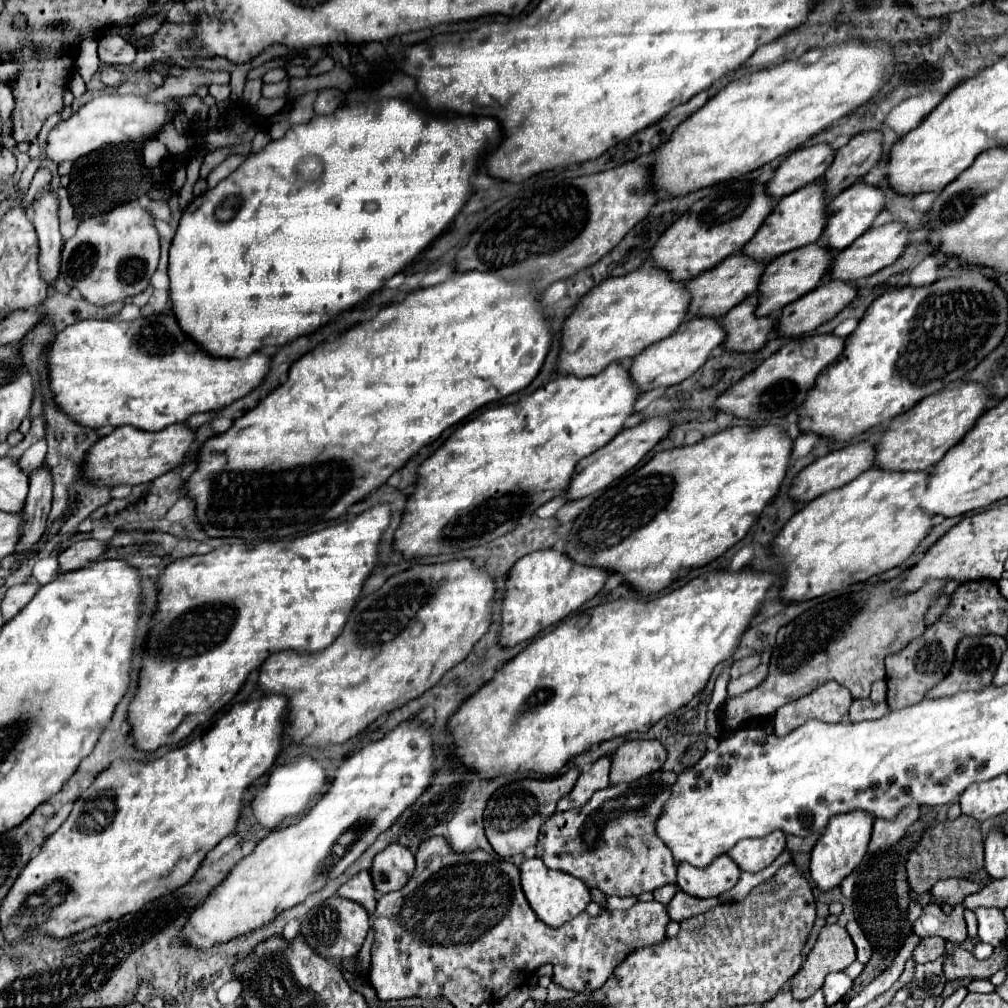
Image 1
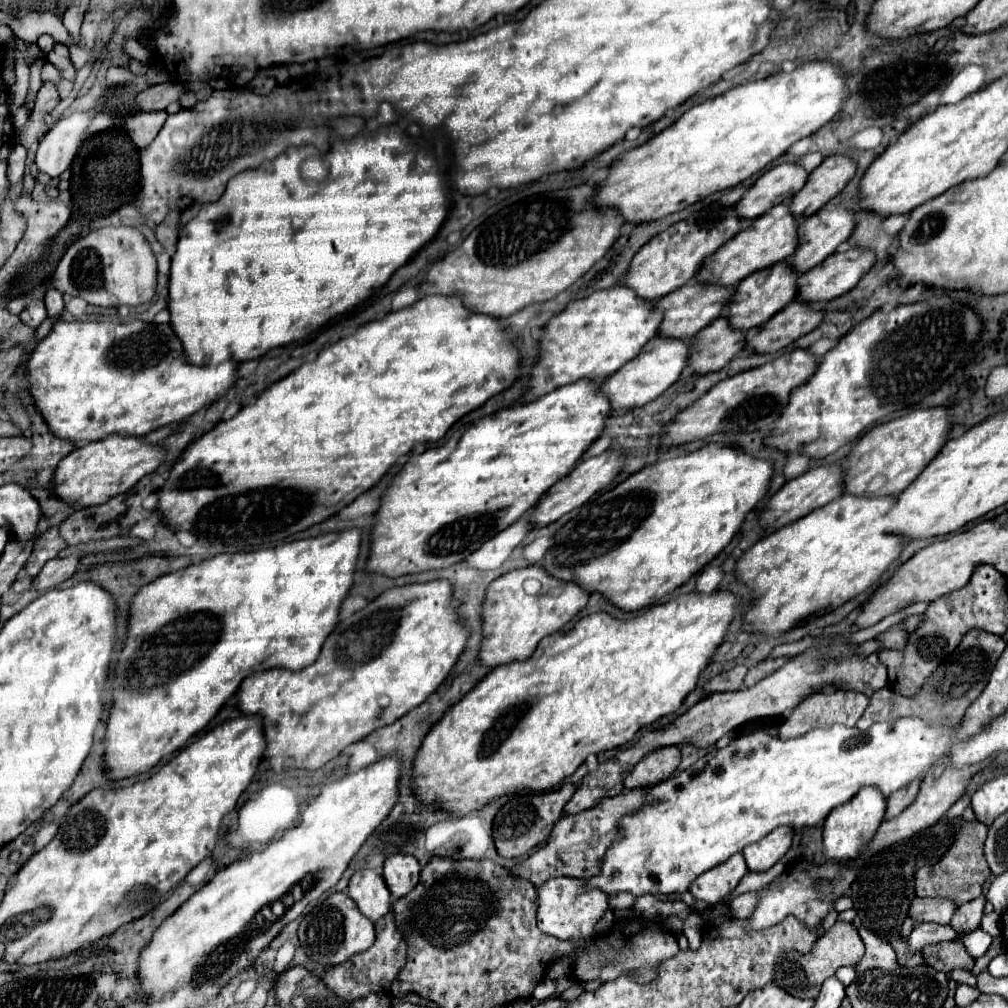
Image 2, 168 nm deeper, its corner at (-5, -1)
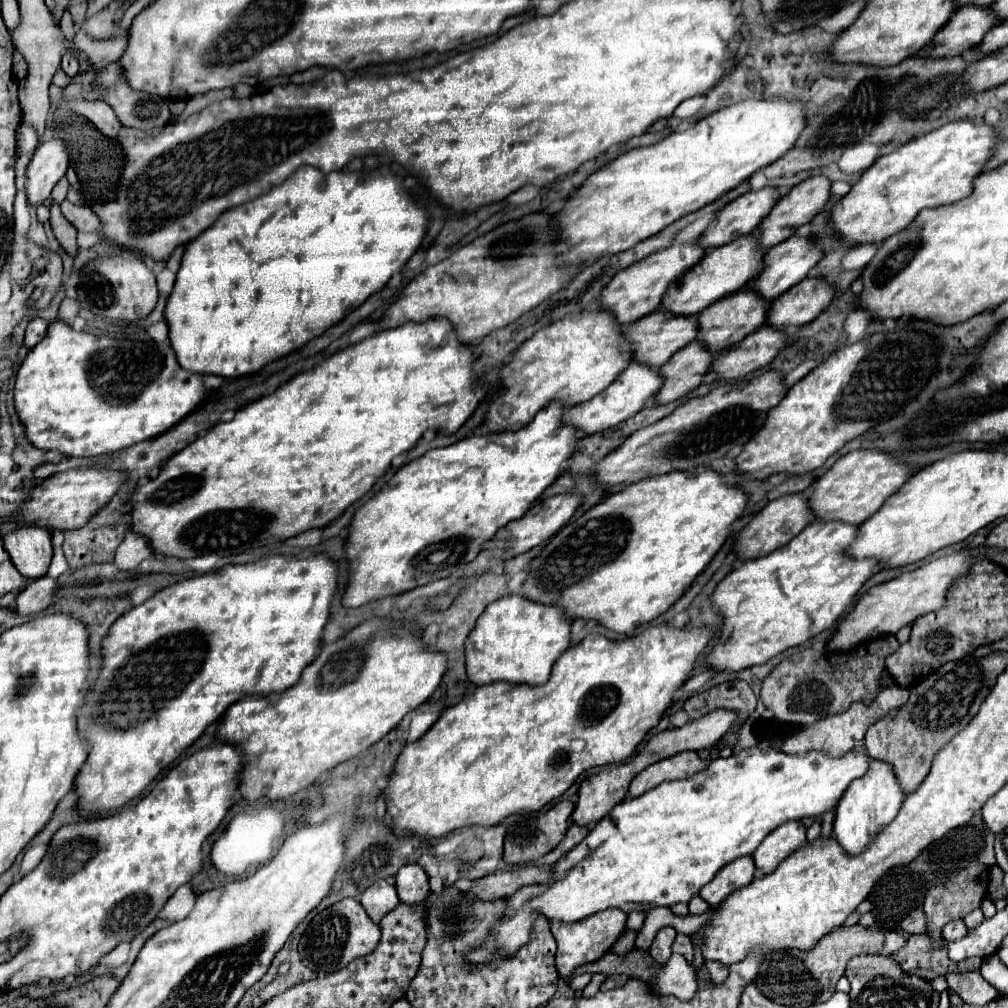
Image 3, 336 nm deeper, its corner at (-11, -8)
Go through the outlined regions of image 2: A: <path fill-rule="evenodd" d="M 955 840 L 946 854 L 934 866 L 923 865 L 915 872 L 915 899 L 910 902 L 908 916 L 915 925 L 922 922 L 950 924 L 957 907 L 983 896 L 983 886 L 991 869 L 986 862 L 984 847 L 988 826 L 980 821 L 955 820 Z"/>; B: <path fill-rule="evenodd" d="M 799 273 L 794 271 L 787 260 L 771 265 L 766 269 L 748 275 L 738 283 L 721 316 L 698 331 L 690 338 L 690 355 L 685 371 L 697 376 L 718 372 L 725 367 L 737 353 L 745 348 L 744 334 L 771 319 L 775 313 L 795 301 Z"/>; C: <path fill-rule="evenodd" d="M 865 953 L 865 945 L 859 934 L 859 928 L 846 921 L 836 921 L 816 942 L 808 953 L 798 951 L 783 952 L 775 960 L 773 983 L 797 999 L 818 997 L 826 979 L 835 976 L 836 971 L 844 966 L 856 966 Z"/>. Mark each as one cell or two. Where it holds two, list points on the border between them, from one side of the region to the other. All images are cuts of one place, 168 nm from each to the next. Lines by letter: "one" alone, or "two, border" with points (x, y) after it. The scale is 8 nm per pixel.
A: two, border (916, 896), (946, 898), (950, 899), (957, 906)
B: two, border (721, 316), (735, 329), (744, 332)
C: one

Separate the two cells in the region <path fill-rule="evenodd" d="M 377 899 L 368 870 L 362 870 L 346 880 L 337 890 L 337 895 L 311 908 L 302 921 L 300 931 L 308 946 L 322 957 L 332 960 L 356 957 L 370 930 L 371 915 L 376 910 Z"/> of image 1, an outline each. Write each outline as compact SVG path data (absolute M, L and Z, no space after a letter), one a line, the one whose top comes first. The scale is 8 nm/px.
M362 870L346 880L337 890L337 895L361 904L370 916L376 910L378 896L368 870Z
M335 895L311 908L308 913L301 923L300 931L314 952L332 960L356 957L371 927L371 916L361 904Z

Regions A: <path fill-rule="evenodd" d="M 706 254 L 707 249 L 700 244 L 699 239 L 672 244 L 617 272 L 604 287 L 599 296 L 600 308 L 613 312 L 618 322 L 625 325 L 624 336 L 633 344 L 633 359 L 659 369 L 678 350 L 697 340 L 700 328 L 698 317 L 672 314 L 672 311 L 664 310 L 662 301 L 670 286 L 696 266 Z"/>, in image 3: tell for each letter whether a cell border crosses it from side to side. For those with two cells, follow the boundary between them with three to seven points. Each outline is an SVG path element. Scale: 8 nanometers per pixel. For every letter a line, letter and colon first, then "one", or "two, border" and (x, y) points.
A: two, border (661, 307), (643, 316), (625, 325)

